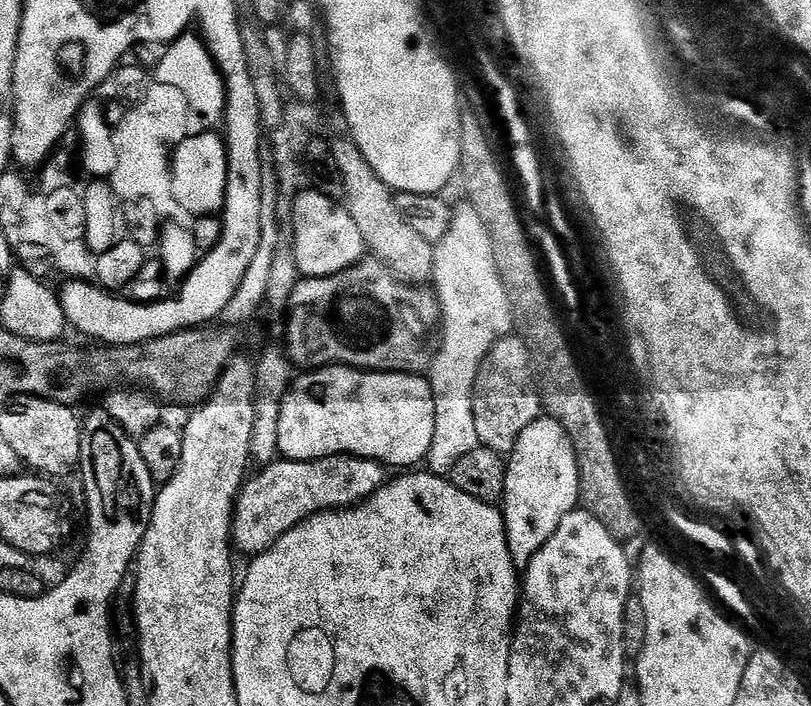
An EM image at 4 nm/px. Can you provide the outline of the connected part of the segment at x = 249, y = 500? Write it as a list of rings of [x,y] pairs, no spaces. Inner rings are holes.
[[[343,454],[316,460],[280,458],[271,461],[258,472],[258,476],[243,483],[236,499],[232,528],[235,549],[249,556],[267,552],[294,525],[313,515],[314,511],[325,511],[336,494],[343,495],[343,503],[347,505],[361,503],[376,490],[378,470],[379,465],[373,461]],[[335,480],[342,480],[342,484],[338,485]]]

